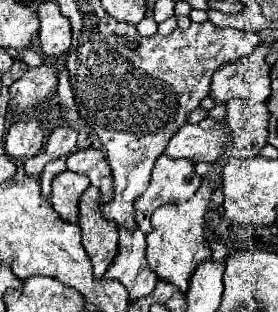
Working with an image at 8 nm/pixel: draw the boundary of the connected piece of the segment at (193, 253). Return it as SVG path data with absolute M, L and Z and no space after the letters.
M202 183L192 199L180 205L160 207L152 215L154 231L146 235L146 261L150 269L158 275L158 279L176 285L182 293L188 291L190 277L194 275L198 265L210 259L210 249L204 237L204 213L214 189L216 187L212 183Z

